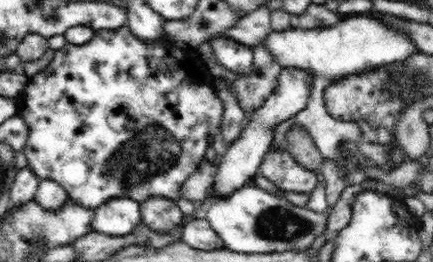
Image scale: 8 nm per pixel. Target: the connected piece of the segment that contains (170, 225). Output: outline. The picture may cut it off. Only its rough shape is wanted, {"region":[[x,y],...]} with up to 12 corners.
{"region":[[151,196],[140,203],[144,223],[158,233],[183,229],[175,199]]}

